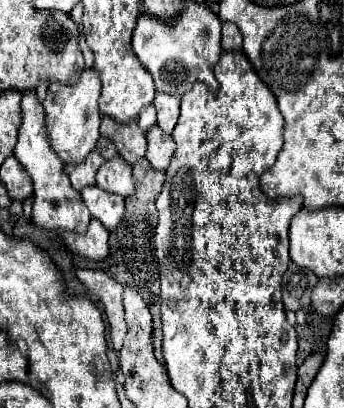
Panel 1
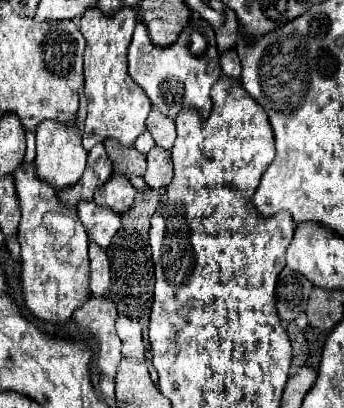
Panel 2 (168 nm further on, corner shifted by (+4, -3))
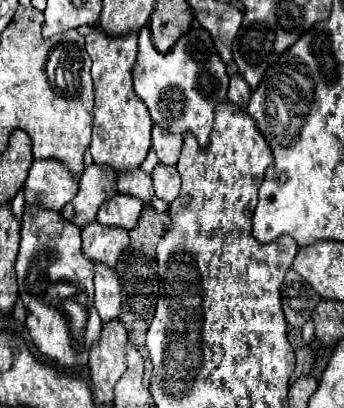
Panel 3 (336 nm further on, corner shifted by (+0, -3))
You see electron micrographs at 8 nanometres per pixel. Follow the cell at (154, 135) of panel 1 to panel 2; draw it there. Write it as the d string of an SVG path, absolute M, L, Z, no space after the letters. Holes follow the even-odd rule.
M157 146L151 148L151 152L147 154L147 172L143 178L151 188L165 188L171 182L173 162L169 150Z

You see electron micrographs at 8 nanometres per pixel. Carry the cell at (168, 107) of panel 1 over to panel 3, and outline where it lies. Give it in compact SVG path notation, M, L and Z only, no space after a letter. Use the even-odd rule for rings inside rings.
M153 126L153 142L151 148L155 150L159 164L163 166L175 166L181 154L181 146L183 146L183 138L179 134L171 134L171 132L163 132L163 128Z

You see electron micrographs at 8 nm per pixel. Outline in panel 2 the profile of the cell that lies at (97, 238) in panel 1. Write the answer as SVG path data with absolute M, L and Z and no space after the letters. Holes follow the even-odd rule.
M89 244L89 262L91 262L91 270L89 270L89 290L93 296L103 296L109 292L109 284L111 284L111 270L109 270L109 260L103 248L99 248L99 244Z

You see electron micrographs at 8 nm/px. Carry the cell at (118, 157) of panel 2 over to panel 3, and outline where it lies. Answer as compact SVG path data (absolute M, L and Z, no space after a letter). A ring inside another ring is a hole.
M141 168L119 174L119 178L117 178L117 190L119 190L121 194L137 196L137 198L143 200L145 206L151 206L151 198L153 198L151 176L143 174Z

